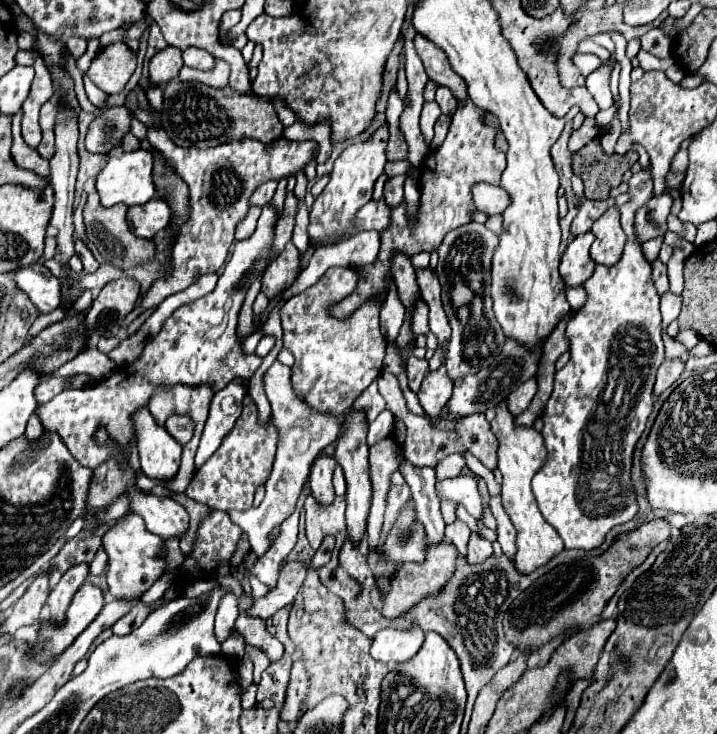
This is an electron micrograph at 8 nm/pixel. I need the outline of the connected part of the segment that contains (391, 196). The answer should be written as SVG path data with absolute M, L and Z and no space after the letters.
M397 175L397 177L391 177L387 183L385 183L385 201L391 205L391 207L397 207L401 201L403 201L403 185L407 181L409 175Z

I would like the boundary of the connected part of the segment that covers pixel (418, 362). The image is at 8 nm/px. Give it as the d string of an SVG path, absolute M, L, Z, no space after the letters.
M411 355L411 357L407 359L407 377L409 377L409 387L411 387L411 391L419 391L427 367L429 367L429 365L427 365L427 359L417 359L415 355Z

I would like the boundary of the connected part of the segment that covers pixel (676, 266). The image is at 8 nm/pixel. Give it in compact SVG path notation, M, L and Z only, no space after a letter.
M675 247L673 257L671 257L671 259L669 259L669 263L667 263L667 275L670 291L677 293L677 295L682 293L684 289L683 261L685 261L685 255Z

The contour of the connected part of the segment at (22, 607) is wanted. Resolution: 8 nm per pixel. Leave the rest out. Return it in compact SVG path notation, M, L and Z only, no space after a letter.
M43 567L35 581L29 585L25 595L13 605L11 615L5 619L1 631L15 633L23 625L35 625L39 621L39 613L49 597L49 569Z

